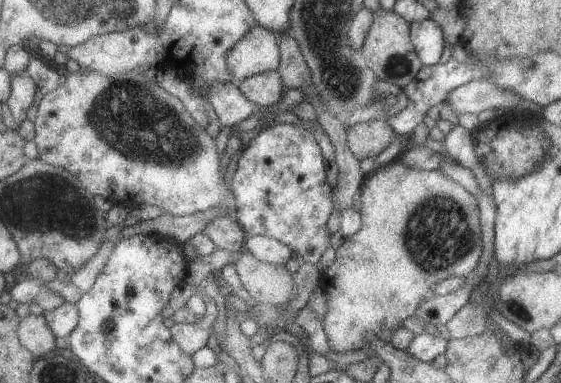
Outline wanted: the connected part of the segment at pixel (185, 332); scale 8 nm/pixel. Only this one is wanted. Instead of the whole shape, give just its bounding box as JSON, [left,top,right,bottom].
[171,298,219,355]

